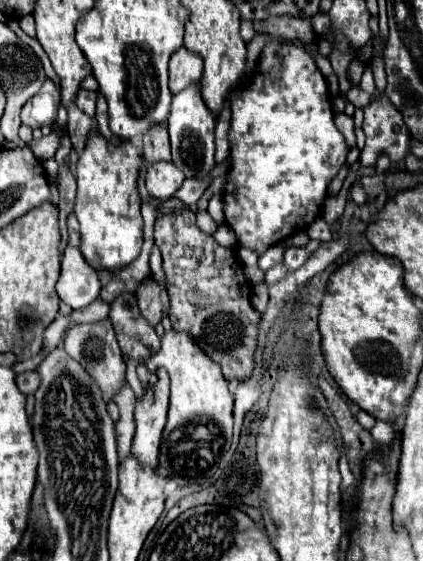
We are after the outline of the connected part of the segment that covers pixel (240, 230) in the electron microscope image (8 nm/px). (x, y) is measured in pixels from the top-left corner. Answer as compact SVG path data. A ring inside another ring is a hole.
M276 17L276 19L268 19L268 21L262 21L262 23L256 23L254 29L258 33L270 33L274 39L262 49L260 53L260 59L258 59L258 67L256 67L256 75L252 79L252 83L238 95L234 95L230 99L230 109L232 109L232 125L230 125L230 173L228 173L228 183L226 183L226 189L224 189L224 213L226 213L226 223L234 229L236 237L238 237L238 245L240 247L248 247L248 249L254 249L258 253L266 251L268 247L272 247L274 243L282 241L282 239L288 239L296 233L302 233L304 229L308 229L318 217L322 217L322 211L324 211L324 203L326 203L326 197L328 197L328 185L330 181L336 177L336 173L340 171L340 167L346 163L346 155L348 155L348 145L344 141L344 135L336 129L334 125L334 113L332 113L332 99L330 99L330 91L328 91L328 83L324 79L324 75L320 73L320 69L316 67L314 63L314 57L310 51L316 51L316 43L318 43L318 37L316 33L312 31L312 25L310 25L310 19L292 19L292 17ZM280 37L286 37L288 43L280 43ZM290 39L302 39L308 49L298 49L290 43Z

